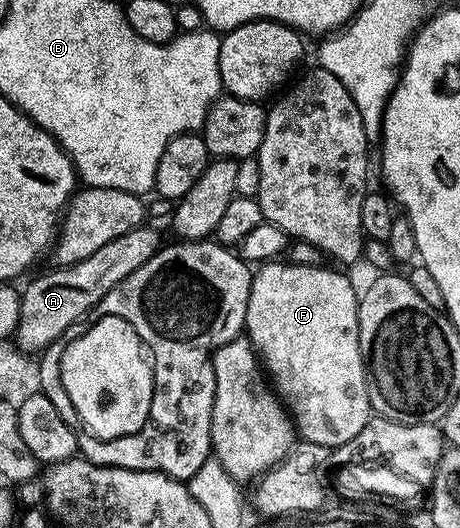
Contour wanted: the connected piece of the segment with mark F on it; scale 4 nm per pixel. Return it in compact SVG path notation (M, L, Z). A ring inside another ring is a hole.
M269 261L263 262L261 266L253 272L250 281L250 296L248 297L248 309L246 310L246 325L244 328L245 338L250 340L254 350L272 384L277 396L282 400L285 408L290 413L290 418L294 421L294 430L307 443L315 443L327 449L333 449L350 443L360 429L372 417L372 408L366 381L368 378L368 368L360 357L360 341L358 340L358 300L359 292L354 292L354 287L350 284L350 279L346 275L341 275L338 271L329 271L326 265L319 267L305 267L303 264L294 264L289 261Z

